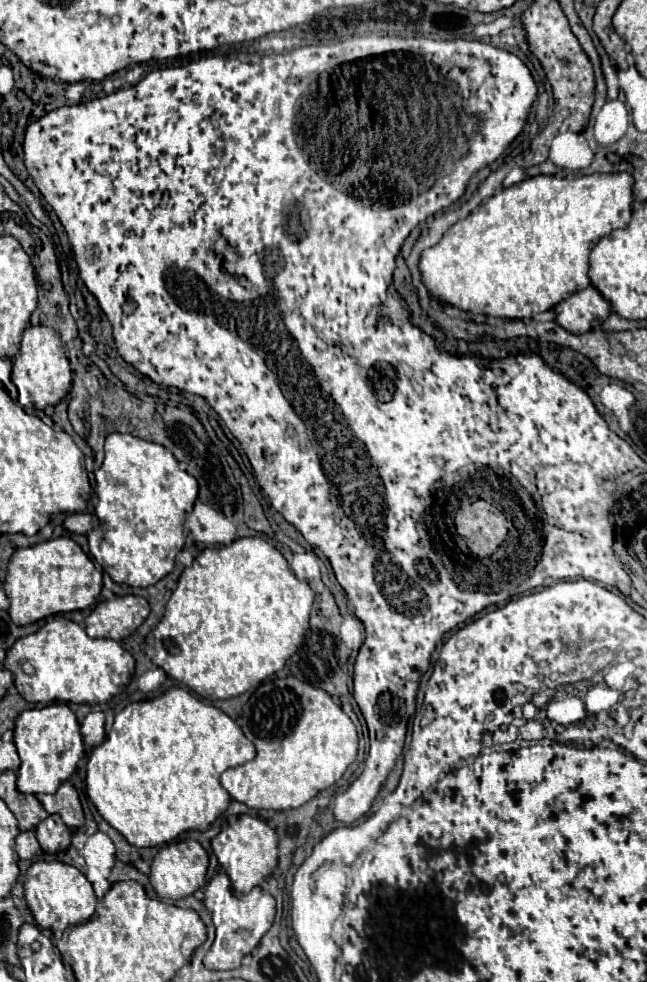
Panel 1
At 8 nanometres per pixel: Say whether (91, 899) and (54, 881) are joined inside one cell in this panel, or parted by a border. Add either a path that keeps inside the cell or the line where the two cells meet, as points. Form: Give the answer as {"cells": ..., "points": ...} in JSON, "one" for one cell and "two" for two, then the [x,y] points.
{"cells":"one","points":[[73,896]]}

